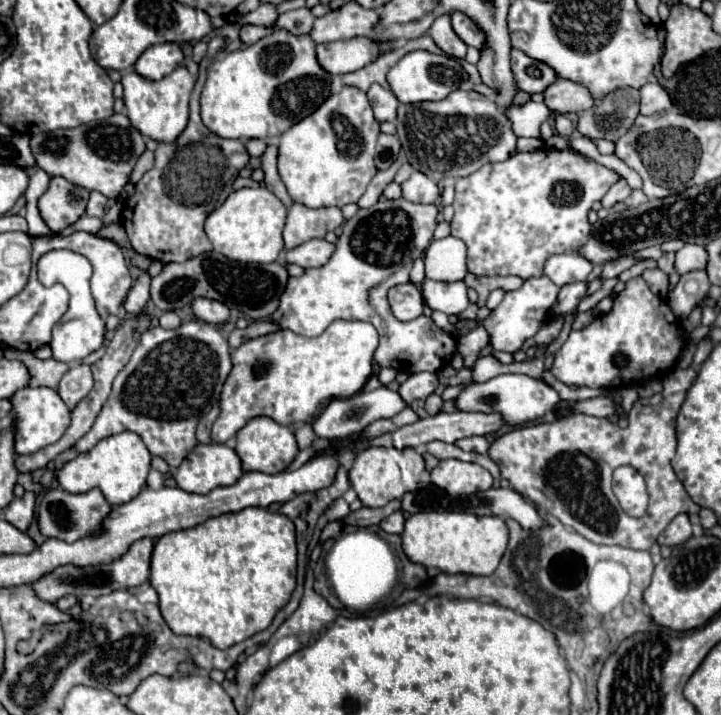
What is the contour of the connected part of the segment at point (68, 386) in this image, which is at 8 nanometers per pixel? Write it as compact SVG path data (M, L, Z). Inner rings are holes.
M72 365L68 373L60 381L60 397L68 405L68 409L74 409L92 389L92 371L88 365Z

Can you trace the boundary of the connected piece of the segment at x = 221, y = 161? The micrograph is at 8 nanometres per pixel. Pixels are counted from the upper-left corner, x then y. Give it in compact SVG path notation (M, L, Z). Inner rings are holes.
M212 37L208 41L208 53L200 61L200 79L196 81L196 89L190 101L190 121L186 131L174 143L158 143L154 151L156 163L144 173L144 177L136 183L136 191L126 199L122 211L122 225L136 253L142 253L160 263L186 261L196 257L198 253L212 251L212 243L204 233L204 221L208 213L212 213L230 193L232 181L240 173L240 169L248 163L250 155L240 139L228 141L222 137L214 137L214 133L200 119L200 89L206 73L206 65L212 61L212 55L220 51L224 45L224 37Z

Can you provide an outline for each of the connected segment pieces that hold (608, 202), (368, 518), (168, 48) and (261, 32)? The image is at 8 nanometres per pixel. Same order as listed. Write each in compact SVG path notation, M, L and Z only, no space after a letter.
M618 179L618 183L614 183L610 187L610 191L602 197L602 207L612 209L616 203L622 203L630 193L632 193L632 189L628 187L628 183L624 179Z
M394 499L384 507L378 509L370 509L370 507L362 507L358 511L352 511L350 515L346 515L342 519L344 525L356 525L356 527L370 527L370 525L378 525L382 519L386 519L390 513L400 509L400 501Z
M160 43L146 49L146 53L142 53L142 57L136 61L134 69L142 77L150 81L158 81L168 73L172 73L182 63L182 59L184 59L184 51L178 43Z
M244 25L244 27L240 29L240 39L242 39L242 43L246 43L246 45L252 45L252 43L256 43L258 39L266 37L268 33L272 33L272 29L268 29L268 27Z

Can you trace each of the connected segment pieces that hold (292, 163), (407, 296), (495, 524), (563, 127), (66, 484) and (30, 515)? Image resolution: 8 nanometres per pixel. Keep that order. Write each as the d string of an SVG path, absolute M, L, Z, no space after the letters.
M342 87L340 93L332 93L320 109L280 137L278 173L292 201L312 209L356 203L378 171L374 165L378 135L380 125L374 119L366 93L354 87Z
M406 283L406 285L396 285L388 293L388 301L392 307L392 313L400 321L412 321L422 315L422 297L416 285Z
M428 511L406 519L402 533L402 547L410 561L424 567L438 567L444 573L492 575L508 545L508 527L504 519L486 515L478 517L462 511Z
M558 114L555 117L555 129L560 136L568 137L575 128L566 115Z
M124 431L114 437L102 439L92 451L80 453L76 459L68 461L62 471L58 473L60 485L70 493L88 493L90 489L102 489L104 497L112 505L122 505L134 499L142 487L146 485L146 477L150 471L150 451L146 449L144 441L130 431Z
M26 491L22 497L14 497L10 505L4 509L6 519L20 531L26 531L28 525L34 521L34 501L36 493Z

